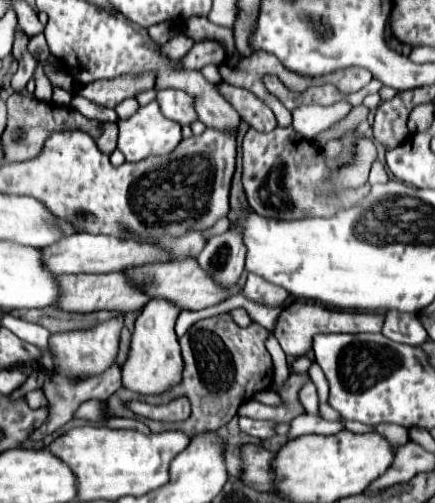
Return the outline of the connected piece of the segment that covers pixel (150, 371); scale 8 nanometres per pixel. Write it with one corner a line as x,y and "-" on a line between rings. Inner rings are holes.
162,298
150,300
140,316
136,318
136,328
132,334
128,360
122,366
122,386
146,396
152,394
162,394
170,390
174,384
182,380
182,352
178,346
178,336
174,332
174,324
178,318
180,310

